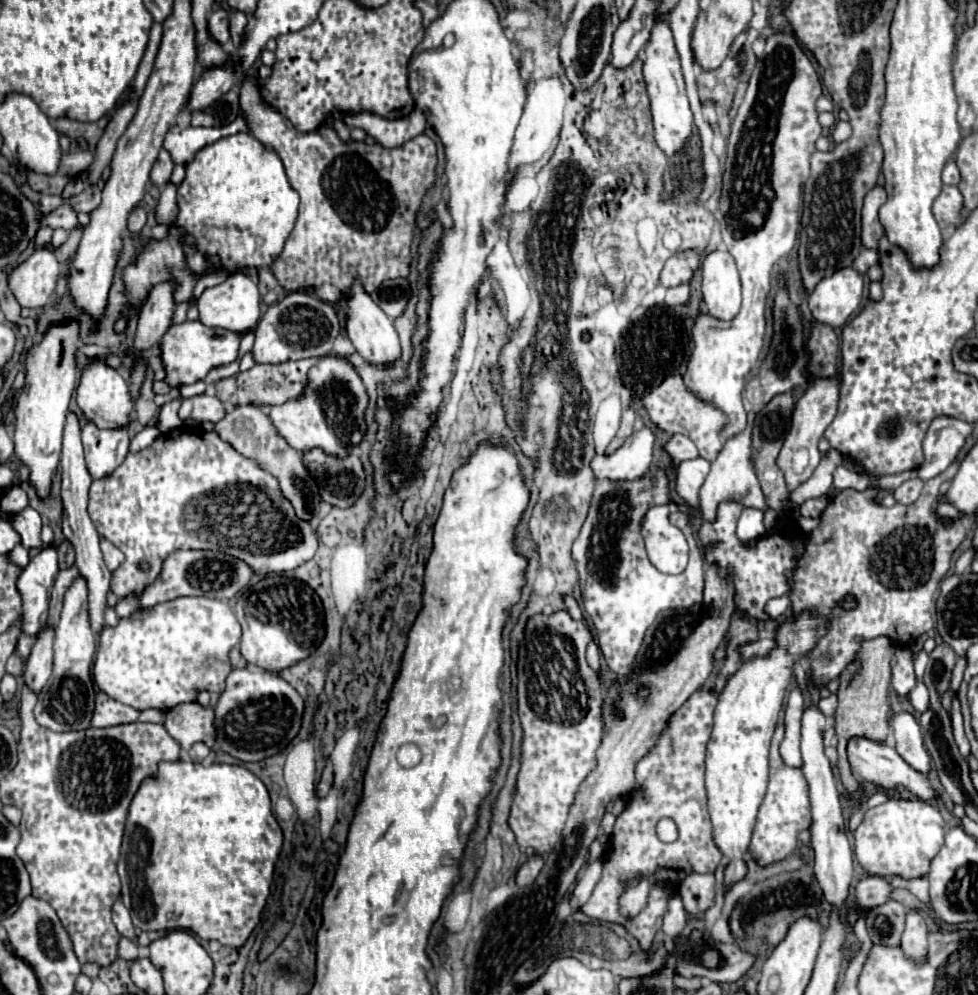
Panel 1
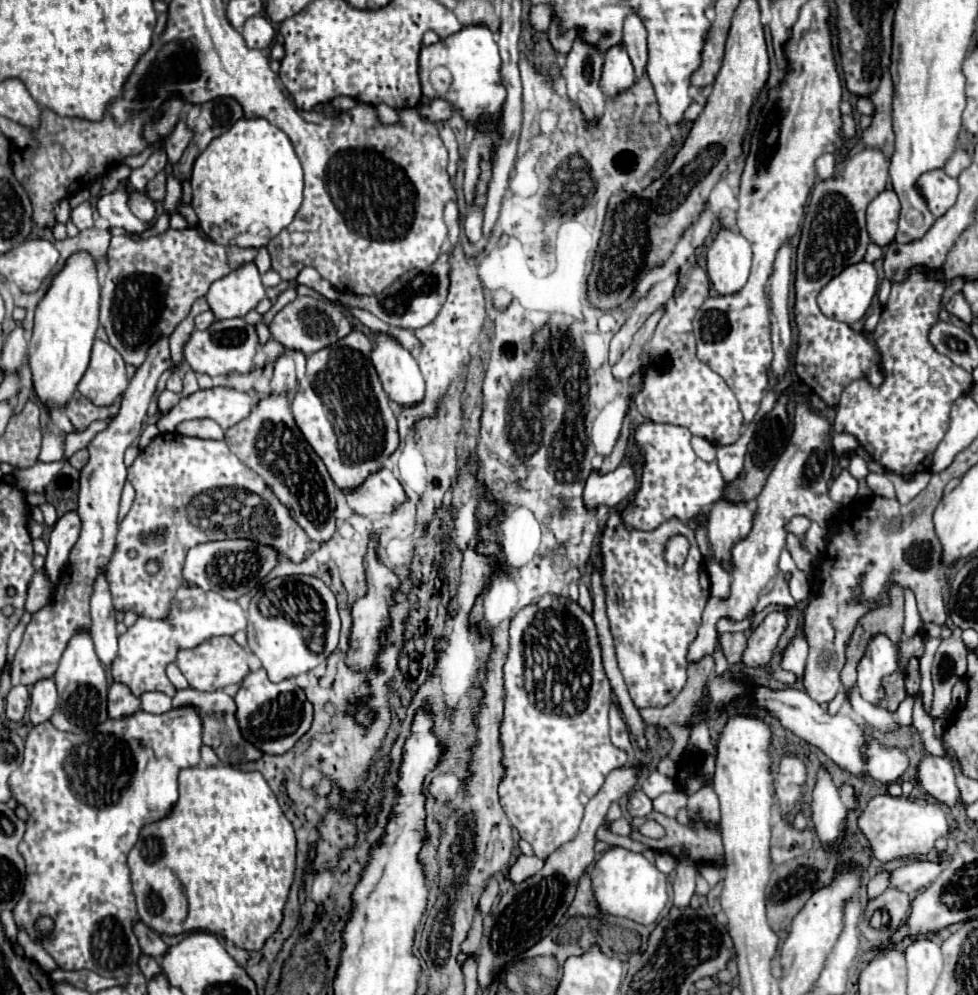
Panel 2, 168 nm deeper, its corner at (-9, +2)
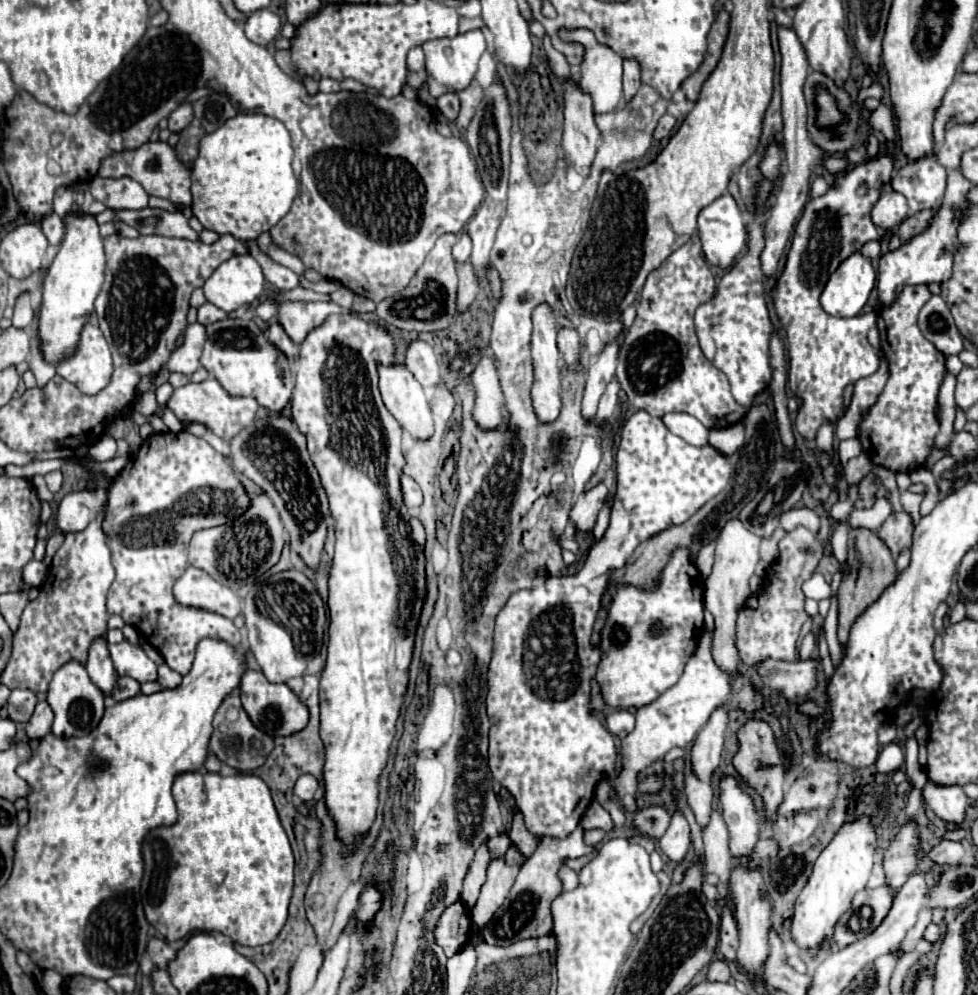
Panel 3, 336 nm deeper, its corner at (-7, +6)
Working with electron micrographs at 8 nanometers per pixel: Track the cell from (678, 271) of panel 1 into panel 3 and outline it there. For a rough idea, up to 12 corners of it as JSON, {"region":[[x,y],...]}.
{"region":[[619,339],[609,343],[585,375],[581,415],[591,421],[615,375]]}

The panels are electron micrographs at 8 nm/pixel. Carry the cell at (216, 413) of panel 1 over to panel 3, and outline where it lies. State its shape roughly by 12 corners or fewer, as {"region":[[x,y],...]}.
{"region":[[215,379],[187,383],[167,401],[183,425],[229,443],[253,423],[255,399]]}

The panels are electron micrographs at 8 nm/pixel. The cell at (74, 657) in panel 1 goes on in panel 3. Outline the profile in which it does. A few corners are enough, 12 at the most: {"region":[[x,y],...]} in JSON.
{"region":[[69,661],[47,703],[55,737],[89,735],[103,717],[103,695],[87,669]]}

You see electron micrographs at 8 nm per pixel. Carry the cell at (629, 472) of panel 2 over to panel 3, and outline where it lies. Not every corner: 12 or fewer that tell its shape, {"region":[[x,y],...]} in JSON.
{"region":[[599,483],[575,499],[569,521],[589,533],[609,489]]}

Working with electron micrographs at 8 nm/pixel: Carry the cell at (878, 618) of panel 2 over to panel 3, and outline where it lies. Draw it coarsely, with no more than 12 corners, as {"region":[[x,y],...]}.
{"region":[[849,529],[839,599],[839,643],[853,621],[895,581],[875,531]]}

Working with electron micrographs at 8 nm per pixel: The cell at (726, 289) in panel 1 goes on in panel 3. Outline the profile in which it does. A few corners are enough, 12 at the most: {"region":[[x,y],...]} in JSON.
{"region":[[731,193],[697,217],[703,253],[729,267],[747,239]]}

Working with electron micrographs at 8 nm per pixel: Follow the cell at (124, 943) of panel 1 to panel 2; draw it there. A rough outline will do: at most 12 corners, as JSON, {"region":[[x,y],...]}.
{"region":[[149,955],[139,957],[139,967],[147,979],[161,973],[159,961]]}

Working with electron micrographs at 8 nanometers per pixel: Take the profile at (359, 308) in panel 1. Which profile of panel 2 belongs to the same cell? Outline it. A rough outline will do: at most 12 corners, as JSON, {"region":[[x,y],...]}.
{"region":[[375,333],[371,361],[385,393],[399,405],[425,395],[409,349]]}

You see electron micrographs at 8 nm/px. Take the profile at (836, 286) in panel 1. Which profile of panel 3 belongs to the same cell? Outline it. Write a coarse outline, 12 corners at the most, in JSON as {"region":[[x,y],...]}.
{"region":[[849,255],[829,277],[821,305],[855,317],[875,285],[875,269]]}

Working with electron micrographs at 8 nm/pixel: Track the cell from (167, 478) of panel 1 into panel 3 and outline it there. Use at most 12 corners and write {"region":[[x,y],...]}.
{"region":[[155,433],[111,485],[103,531],[121,615],[181,675],[231,619],[179,605],[203,527],[251,497],[229,459]]}

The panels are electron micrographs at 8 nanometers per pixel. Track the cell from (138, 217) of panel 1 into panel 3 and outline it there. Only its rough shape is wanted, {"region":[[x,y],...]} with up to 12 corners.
{"region":[[95,177],[91,195],[107,207],[145,209],[147,191],[131,177]]}

